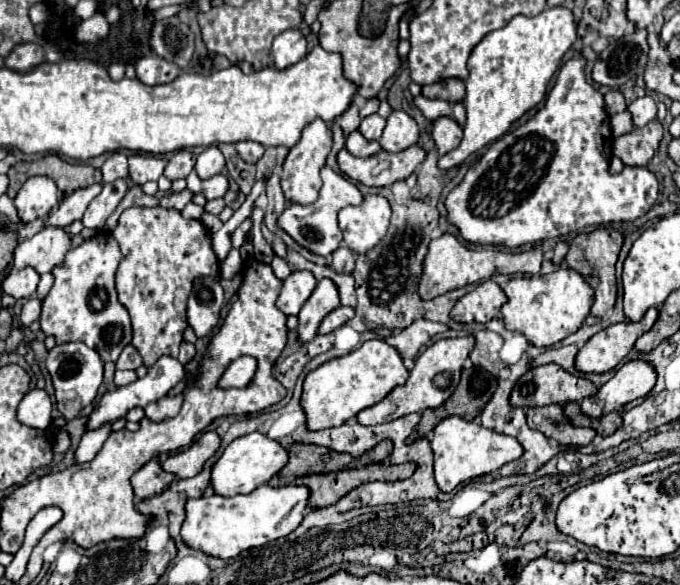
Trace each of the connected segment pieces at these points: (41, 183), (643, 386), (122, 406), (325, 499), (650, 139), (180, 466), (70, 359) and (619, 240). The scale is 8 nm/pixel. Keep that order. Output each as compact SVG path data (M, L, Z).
M31 176L17 192L13 204L23 222L45 218L49 210L59 202L59 190L47 176Z
M631 360L623 364L615 376L605 382L595 396L581 402L581 412L589 418L605 416L623 408L627 402L645 398L655 386L655 370L645 360Z
M161 356L161 358L149 368L149 372L147 372L145 378L139 378L139 380L135 380L135 382L129 384L129 386L118 387L115 388L115 390L105 392L105 394L99 398L97 406L93 408L93 412L87 416L87 424L85 424L85 428L87 428L87 430L101 428L101 426L111 424L111 422L115 422L115 420L119 420L119 418L125 418L127 412L129 412L131 408L135 408L135 406L145 408L149 402L155 402L155 400L167 396L167 392L169 392L177 382L181 382L183 378L185 378L183 364L181 364L177 358Z
M405 462L399 466L393 464L367 464L361 468L331 472L331 474L313 474L297 478L295 484L309 488L309 506L311 508L323 508L331 506L337 500L341 500L345 494L349 494L353 488L373 482L373 480L405 480L415 472L413 462Z
M651 120L647 126L615 138L613 152L627 166L647 166L647 162L653 158L659 146L661 136L663 136L661 122Z
M205 432L187 450L171 454L163 462L163 470L175 474L177 478L191 478L199 474L203 464L215 454L215 450L219 448L219 442L221 438L217 436L217 432Z
M69 342L69 344L61 344L61 346L55 346L53 350L49 350L45 366L53 380L57 410L67 420L77 418L79 412L95 400L97 390L103 382L103 362L101 362L99 354L91 348L87 348L83 342Z
M597 228L591 234L577 234L569 244L565 262L569 268L579 272L587 280L587 284L595 290L595 302L591 308L591 314L597 318L605 318L613 310L613 304L617 298L615 262L617 262L621 246L623 246L623 236L613 228Z

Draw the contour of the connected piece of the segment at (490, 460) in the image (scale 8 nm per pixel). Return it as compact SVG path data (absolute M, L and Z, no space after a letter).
M449 416L435 426L431 450L433 450L435 482L441 488L441 492L451 492L465 480L473 480L483 474L495 472L503 464L513 462L523 454L523 446L515 438L495 434L493 430L483 430L481 424L467 422L461 416Z

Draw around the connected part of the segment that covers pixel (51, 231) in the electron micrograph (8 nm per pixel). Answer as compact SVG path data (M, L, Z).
M49 226L43 232L35 234L33 238L17 244L13 252L15 268L31 266L39 274L51 272L53 266L63 262L69 248L71 248L69 234L63 228Z

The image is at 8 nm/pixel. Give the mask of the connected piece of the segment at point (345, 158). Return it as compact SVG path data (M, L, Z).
M409 146L401 152L379 152L369 158L357 158L349 150L339 150L337 154L337 164L341 172L345 172L349 178L365 184L365 186L391 186L397 180L405 180L409 174L415 172L415 168L425 160L425 150L421 146Z

